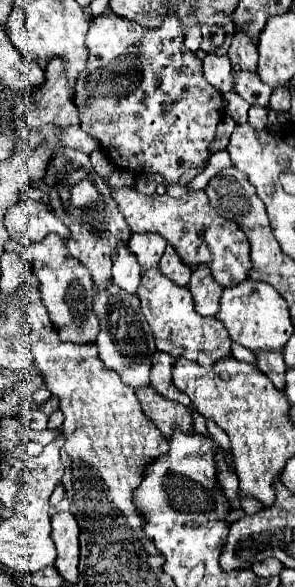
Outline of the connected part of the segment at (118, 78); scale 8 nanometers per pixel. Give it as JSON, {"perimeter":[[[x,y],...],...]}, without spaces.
{"perimeter":[[[119,16],[93,18],[87,34],[89,62],[75,86],[75,104],[81,116],[81,128],[97,138],[109,160],[129,172],[161,174],[167,184],[177,184],[191,168],[205,168],[209,162],[209,144],[215,138],[215,128],[223,116],[223,98],[205,76],[201,60],[183,46],[181,30],[149,32],[139,30],[135,22]]]}

